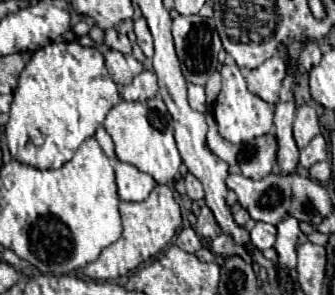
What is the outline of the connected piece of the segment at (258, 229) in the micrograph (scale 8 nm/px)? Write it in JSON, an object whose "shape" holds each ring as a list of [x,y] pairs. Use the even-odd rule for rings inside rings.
{"shape":[[[256,222],[256,226],[250,232],[252,238],[252,246],[258,250],[268,250],[274,246],[276,240],[276,228],[272,224],[266,222]]]}

